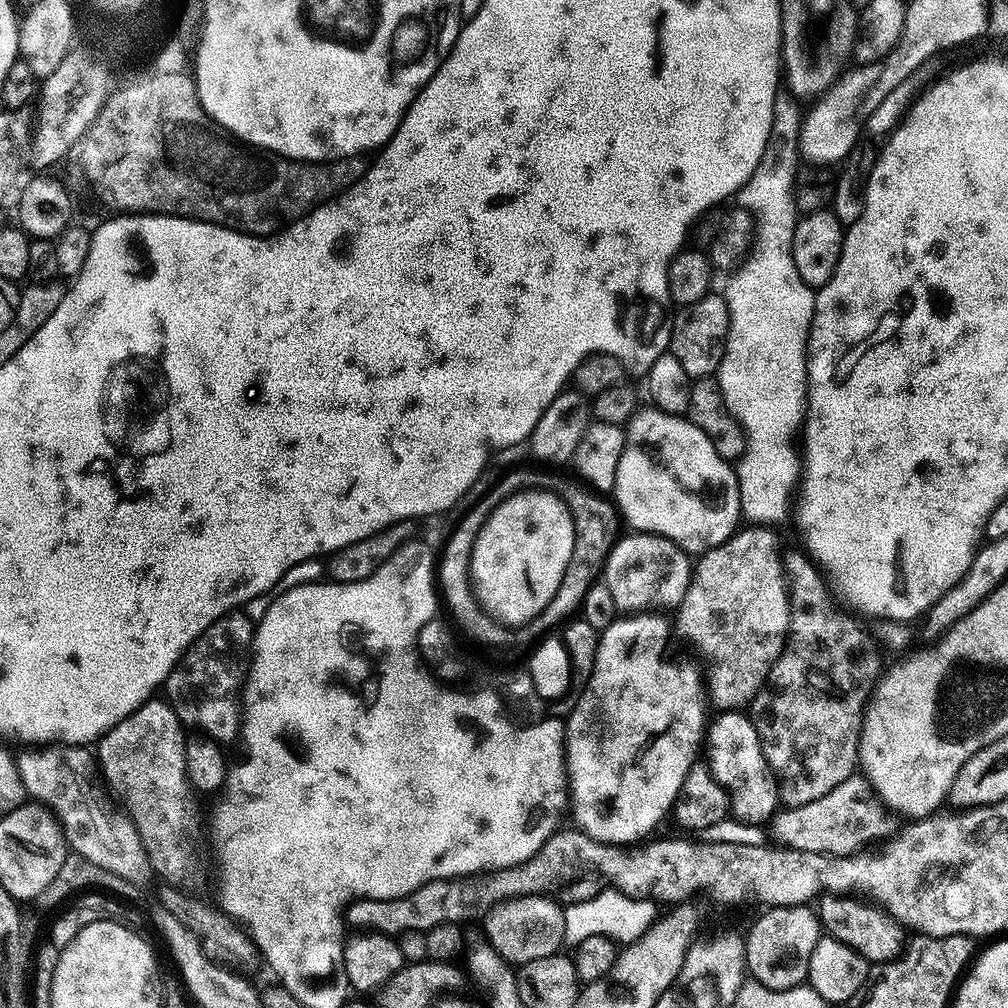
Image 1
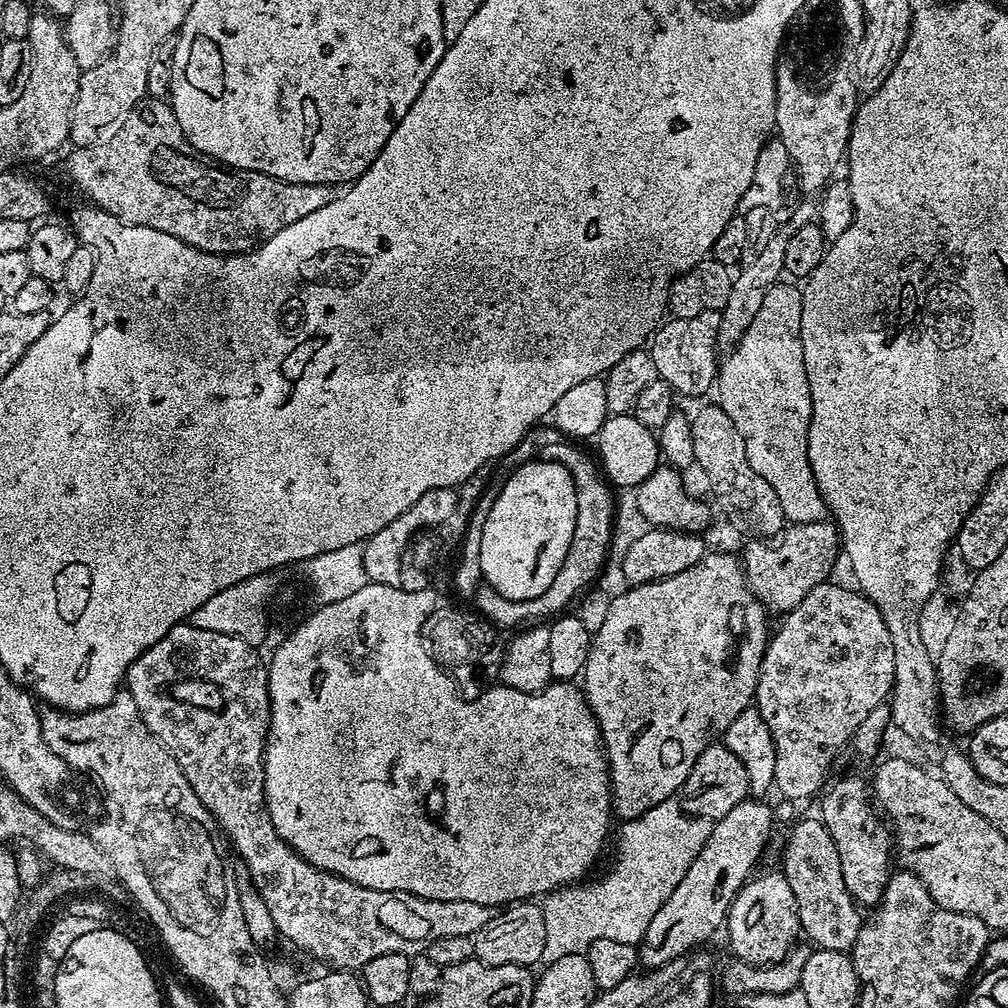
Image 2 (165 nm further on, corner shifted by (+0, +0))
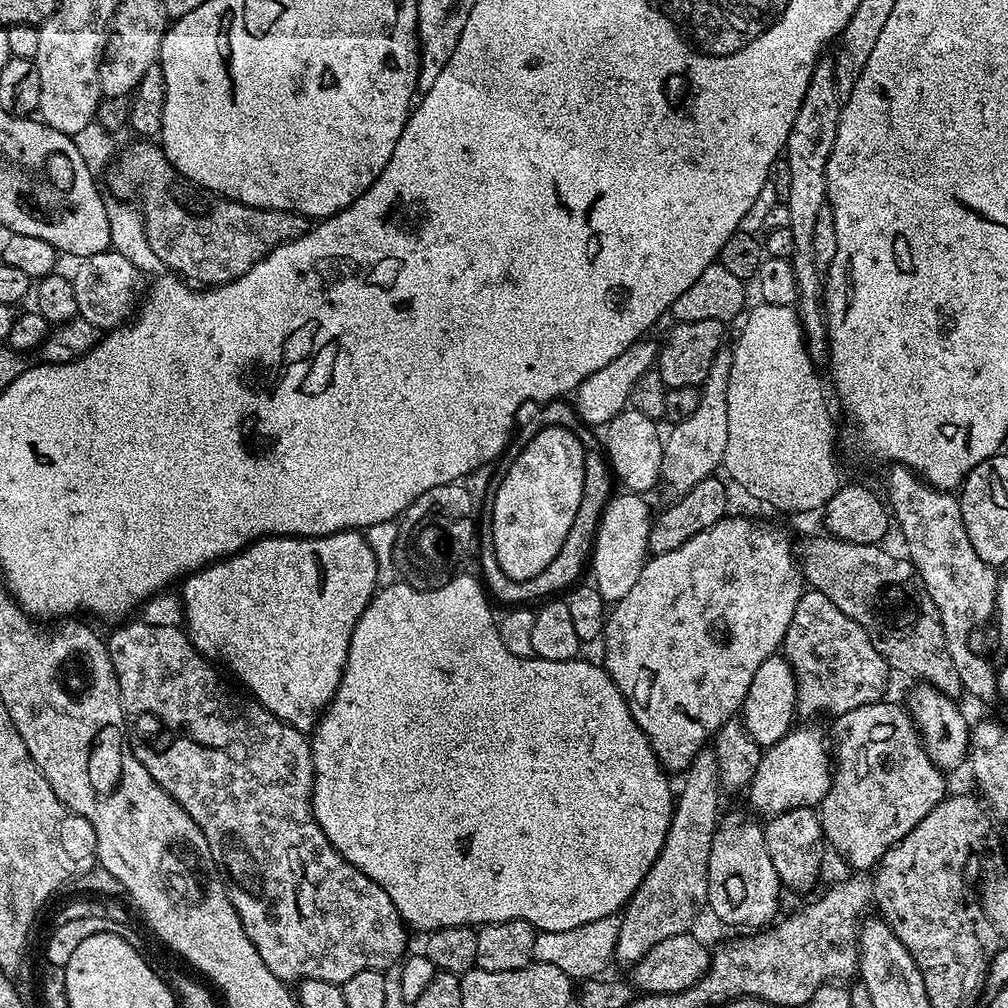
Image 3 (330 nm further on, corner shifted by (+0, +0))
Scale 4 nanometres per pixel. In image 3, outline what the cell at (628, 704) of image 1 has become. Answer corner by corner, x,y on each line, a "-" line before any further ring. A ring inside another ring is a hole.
727,515
706,531
694,534
690,542
682,542
678,550
670,550
666,554
646,559
638,582
634,583
629,593
617,601
607,613
602,637
602,645
604,644
602,667
608,671
610,678
624,696
634,722
638,722
642,734
648,736
648,745
654,750
660,767
669,773
680,774
687,770
698,750
704,748
715,737
716,732
727,720
733,719
743,709
746,690
750,690
754,673
758,671
758,666
762,662
766,662
766,658
777,655
778,649
784,643
786,630
790,626
790,618
794,618
794,610
806,591
804,578
794,555
793,541
788,541
787,534
779,532
774,525
763,524
764,522
760,518
749,519
747,516

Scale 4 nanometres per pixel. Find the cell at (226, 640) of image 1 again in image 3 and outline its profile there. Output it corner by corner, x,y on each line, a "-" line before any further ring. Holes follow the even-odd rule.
135,622
136,624
124,624
121,628
116,628
112,632
112,637
107,637
108,653
110,654
110,662
114,666
114,674
118,682
118,690
120,691
120,705
124,711
124,722
126,725
126,735
128,737
128,746
132,749
133,754
138,758
138,762
142,762
142,766
146,766
146,770
150,774
150,778
154,778
154,782
158,782
158,786
162,786
162,790
166,790
175,800
180,803
182,810
186,810
186,814
190,814
190,818
194,818
194,822
198,824
202,830
202,834
206,838
206,842
212,851
213,861
222,873
223,879
226,881
228,896
232,900
234,910
238,914
238,918
242,922
242,926
246,930
246,934
250,938
250,942
254,944
258,950
258,954
262,958
262,962
266,962
269,968
277,978
285,982
299,982
302,980
321,980
322,982
330,982
343,986
347,980
354,978
354,974
358,974
362,970
383,970
390,965
397,963
405,955
404,947
408,944
409,933
406,931
406,925
403,918
398,914
398,910
394,906
394,902
390,902
390,894
386,894
386,890
382,890
382,886
378,886
378,882
374,882
370,878
366,878
366,874
362,874
354,866
350,866
350,862
346,862
342,858
342,854
338,854
338,850
334,850
334,846
326,838
326,834
322,834
322,830
318,826
318,822
312,813
312,783
314,782
314,768
312,766
312,745
309,737
298,729
290,726
286,722
282,722
274,714
270,714
270,710
262,707
257,700
239,696
236,692
231,692
226,685
220,684
220,676
215,672
213,665
209,663
205,657
201,656
192,641
189,640
185,631
182,631
177,626
150,626
143,622

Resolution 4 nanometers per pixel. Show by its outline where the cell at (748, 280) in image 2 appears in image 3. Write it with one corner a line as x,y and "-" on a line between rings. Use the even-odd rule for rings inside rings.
721,350
714,358
708,371
708,377
699,385
700,401
698,410
690,414
682,422
672,424
672,433
663,437
664,453
660,466
661,481
683,494
690,486
698,486
706,477
713,475
723,465
726,454
726,434
730,434
730,426
726,423
726,390
732,369
731,351
-
717,468
717,469
716,469

